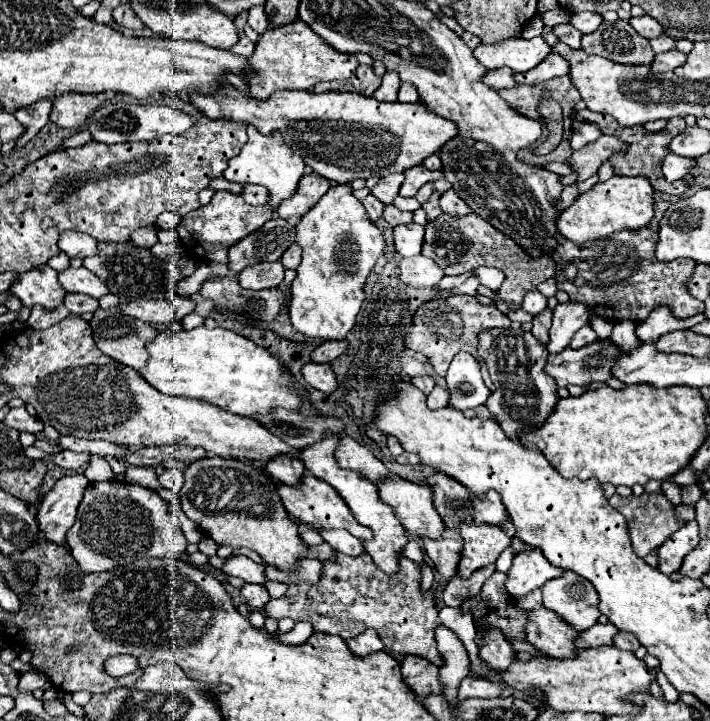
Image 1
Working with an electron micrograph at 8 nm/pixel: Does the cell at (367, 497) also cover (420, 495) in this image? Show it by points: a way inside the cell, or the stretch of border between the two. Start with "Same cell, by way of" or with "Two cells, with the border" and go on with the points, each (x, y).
Two cells, with the border (376, 485), (379, 493), (379, 498), (385, 504), (388, 504), (393, 509), (395, 516), (401, 521), (401, 524), (405, 527), (406, 531)

